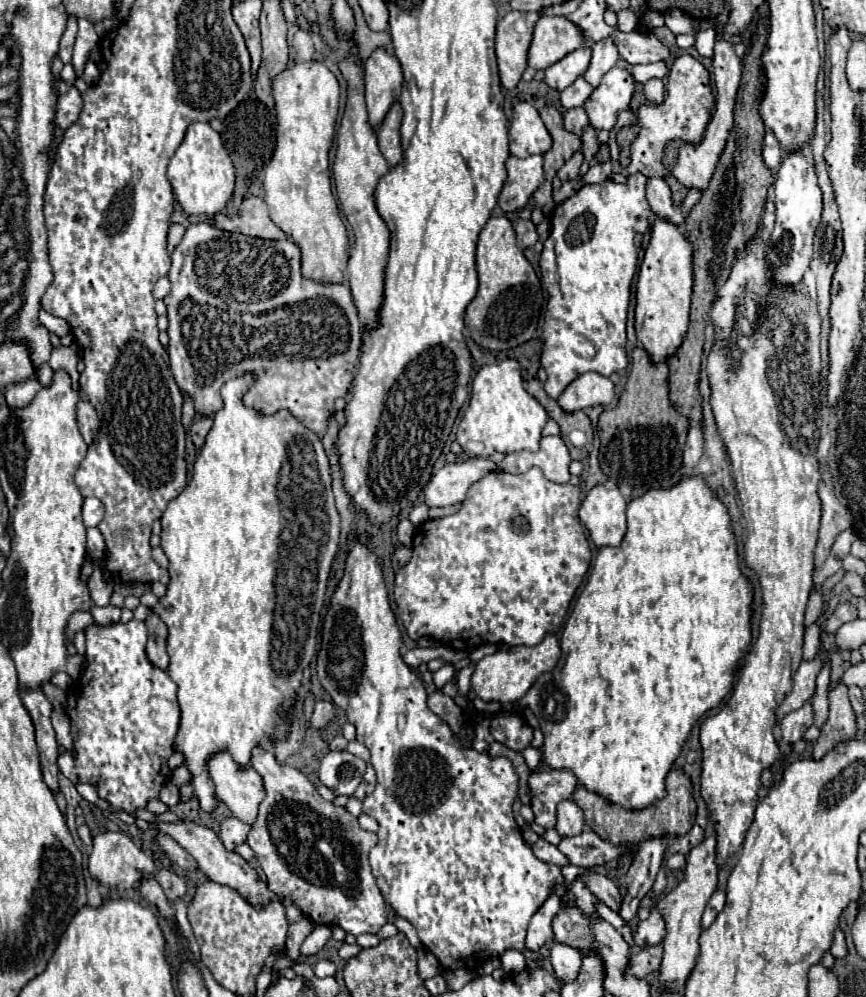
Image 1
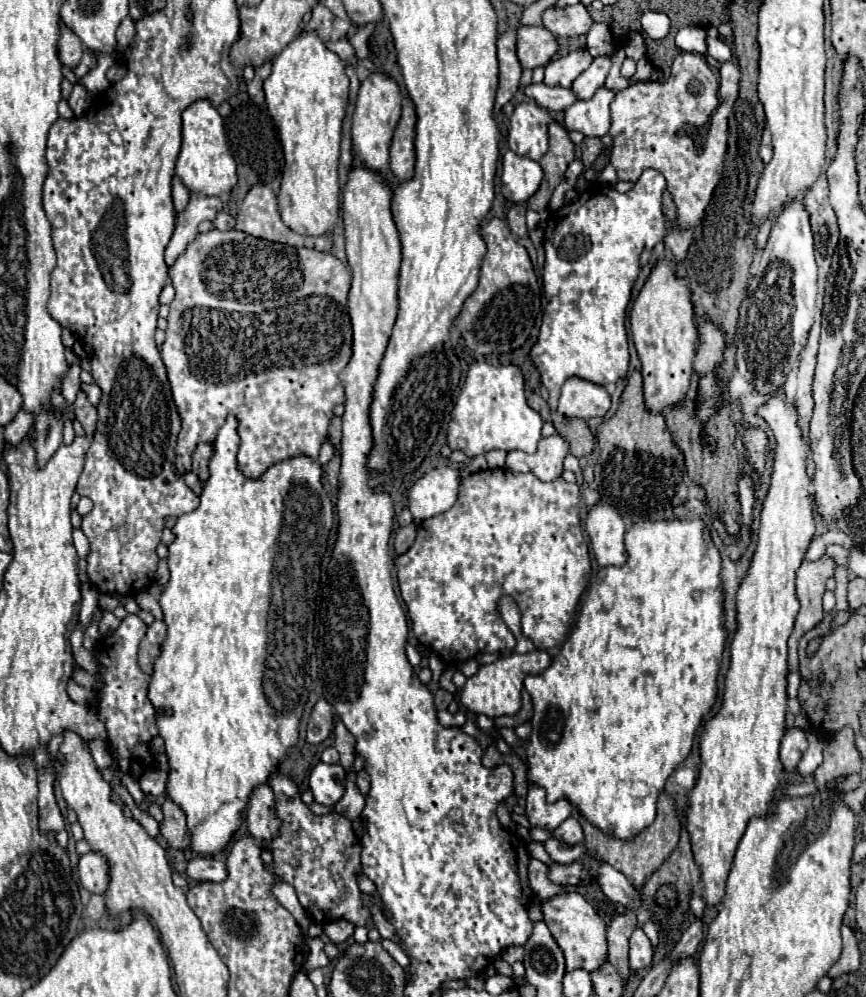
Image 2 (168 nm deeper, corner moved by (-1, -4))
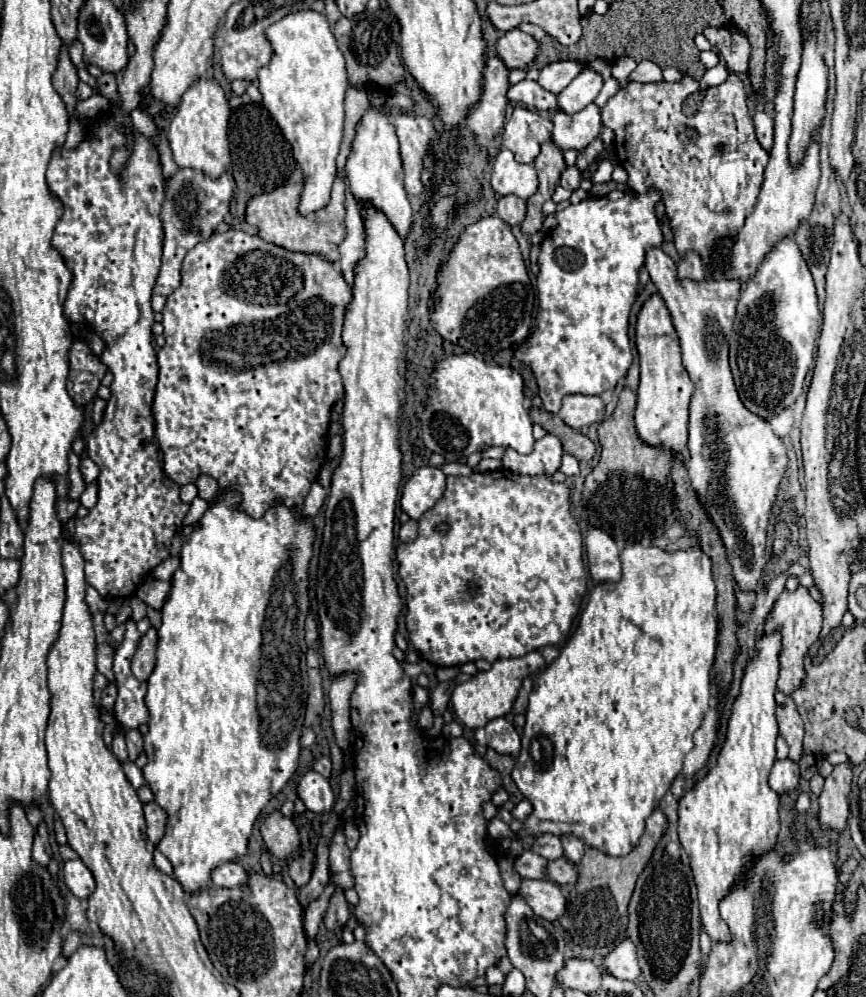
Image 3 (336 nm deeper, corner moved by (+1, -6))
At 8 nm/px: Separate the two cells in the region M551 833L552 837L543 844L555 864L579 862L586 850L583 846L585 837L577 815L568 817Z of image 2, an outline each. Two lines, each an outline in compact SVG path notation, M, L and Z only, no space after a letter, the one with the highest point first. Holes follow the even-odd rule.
M577 815L568 817L568 819L564 820L562 824L551 833L555 839L564 841L564 843L569 845L583 844L585 839Z
M553 836L543 843L546 852L555 861L555 864L569 865L569 863L579 862L585 854L585 846L583 844L569 845L564 841L558 841Z

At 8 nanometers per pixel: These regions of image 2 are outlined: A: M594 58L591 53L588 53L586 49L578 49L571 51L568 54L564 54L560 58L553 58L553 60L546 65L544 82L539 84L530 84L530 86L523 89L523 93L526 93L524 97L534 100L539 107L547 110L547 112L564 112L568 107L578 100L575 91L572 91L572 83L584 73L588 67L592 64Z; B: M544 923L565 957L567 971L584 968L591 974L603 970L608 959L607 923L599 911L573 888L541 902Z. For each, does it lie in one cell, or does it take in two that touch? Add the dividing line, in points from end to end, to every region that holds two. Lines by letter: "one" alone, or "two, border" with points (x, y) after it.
A: two, border (542, 82), (550, 86), (570, 88)
B: one

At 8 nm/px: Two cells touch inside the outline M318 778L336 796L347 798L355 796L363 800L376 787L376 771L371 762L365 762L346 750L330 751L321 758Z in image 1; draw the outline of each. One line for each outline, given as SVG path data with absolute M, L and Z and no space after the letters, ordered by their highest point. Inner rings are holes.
M330 751L321 758L318 778L336 796L354 796L361 784L368 762L349 751Z
M368 762L365 773L363 774L362 782L358 785L357 790L355 790L354 796L357 797L357 799L363 800L367 795L373 793L375 787L376 771L371 765L371 762Z

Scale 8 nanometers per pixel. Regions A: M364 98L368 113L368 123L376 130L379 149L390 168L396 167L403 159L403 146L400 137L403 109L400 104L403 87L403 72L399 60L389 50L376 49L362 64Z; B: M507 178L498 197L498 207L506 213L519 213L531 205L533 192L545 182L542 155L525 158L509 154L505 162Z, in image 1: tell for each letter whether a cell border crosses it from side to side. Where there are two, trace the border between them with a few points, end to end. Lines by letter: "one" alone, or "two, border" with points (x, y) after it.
A: two, border (398, 101), (395, 101), (390, 106), (376, 130)
B: one

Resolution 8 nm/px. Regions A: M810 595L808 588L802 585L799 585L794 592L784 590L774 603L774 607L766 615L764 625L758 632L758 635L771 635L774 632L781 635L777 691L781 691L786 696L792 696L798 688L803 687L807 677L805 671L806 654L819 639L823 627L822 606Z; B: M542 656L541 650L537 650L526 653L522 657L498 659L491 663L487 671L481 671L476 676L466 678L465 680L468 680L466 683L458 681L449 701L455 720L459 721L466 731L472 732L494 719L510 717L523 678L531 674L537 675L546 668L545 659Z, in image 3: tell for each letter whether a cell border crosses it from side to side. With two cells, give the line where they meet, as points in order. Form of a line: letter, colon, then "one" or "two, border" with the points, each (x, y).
A: one
B: one

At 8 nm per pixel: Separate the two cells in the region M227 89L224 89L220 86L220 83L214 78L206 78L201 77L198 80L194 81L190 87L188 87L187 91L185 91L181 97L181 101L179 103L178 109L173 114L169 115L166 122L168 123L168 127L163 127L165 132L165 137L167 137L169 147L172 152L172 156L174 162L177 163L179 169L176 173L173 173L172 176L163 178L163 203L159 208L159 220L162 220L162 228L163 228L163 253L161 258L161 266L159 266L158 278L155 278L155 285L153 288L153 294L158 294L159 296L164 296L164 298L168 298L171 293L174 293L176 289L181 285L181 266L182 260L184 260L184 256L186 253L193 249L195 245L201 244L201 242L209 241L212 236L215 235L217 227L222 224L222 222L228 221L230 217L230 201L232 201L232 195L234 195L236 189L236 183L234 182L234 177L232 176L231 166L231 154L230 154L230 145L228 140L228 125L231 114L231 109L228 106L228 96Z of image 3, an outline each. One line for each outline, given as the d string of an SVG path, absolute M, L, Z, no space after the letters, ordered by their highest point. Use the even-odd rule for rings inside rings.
M201 77L194 81L187 91L183 93L178 109L169 115L166 121L170 121L168 127L163 127L174 162L177 163L178 167L202 170L202 173L211 178L218 178L224 171L230 169L231 154L228 140L228 125L231 109L228 106L229 93L227 92L227 89L222 88L216 79Z
M179 167L172 176L163 178L163 203L159 208L159 220L163 228L163 253L158 278L155 278L153 294L168 298L181 285L181 266L186 253L201 242L209 241L217 227L230 217L230 201L236 189L232 170L220 177L211 178L202 170Z

